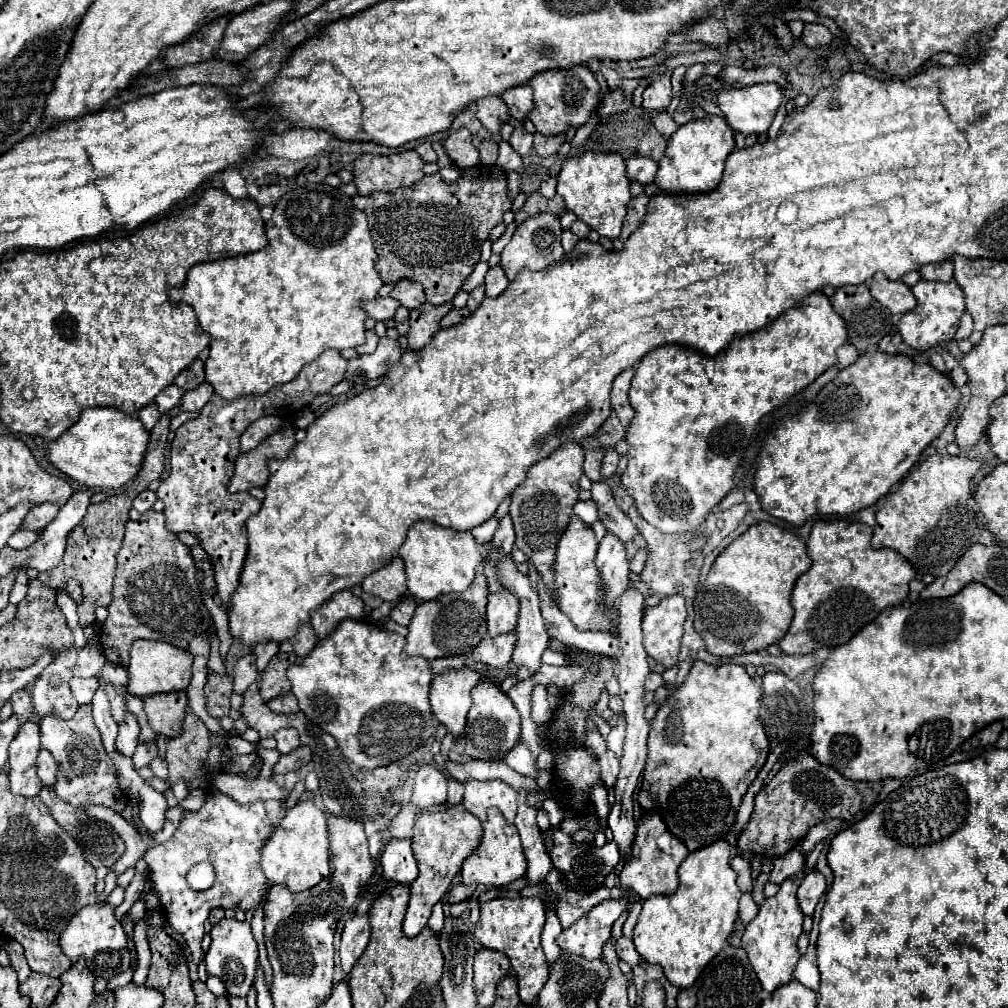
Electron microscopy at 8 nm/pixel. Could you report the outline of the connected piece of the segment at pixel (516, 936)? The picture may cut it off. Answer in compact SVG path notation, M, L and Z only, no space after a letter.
M495 898L481 904L481 918L475 926L477 940L491 950L505 952L511 958L519 982L523 1004L533 1004L547 982L549 964L541 950L541 930L545 926L545 904L541 898Z

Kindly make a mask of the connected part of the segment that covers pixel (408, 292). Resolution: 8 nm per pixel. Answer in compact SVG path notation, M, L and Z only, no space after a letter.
M401 280L399 284L393 286L389 296L397 298L401 302L401 306L405 306L407 310L415 310L425 302L423 286L419 282L413 282L413 280Z

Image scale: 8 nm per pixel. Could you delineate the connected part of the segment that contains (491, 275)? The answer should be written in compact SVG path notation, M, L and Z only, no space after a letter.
M499 264L489 268L489 272L485 276L485 294L487 296L499 296L507 286L509 286L509 280L507 280L503 268Z

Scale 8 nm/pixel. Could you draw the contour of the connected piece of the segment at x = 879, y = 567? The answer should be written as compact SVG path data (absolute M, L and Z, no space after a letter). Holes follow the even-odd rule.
M815 522L807 542L807 554L813 564L811 570L795 582L791 598L795 616L789 632L779 644L785 654L809 654L819 644L835 648L871 624L885 608L905 602L909 582L915 578L913 566L895 550L873 548L871 536L873 528L863 522ZM809 630L821 634L815 638ZM819 636L821 642L817 642Z

